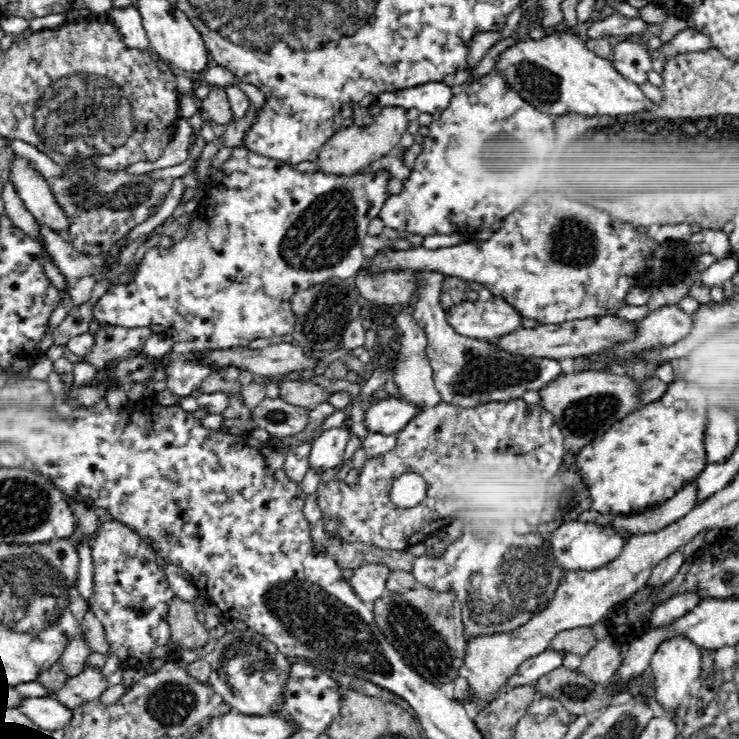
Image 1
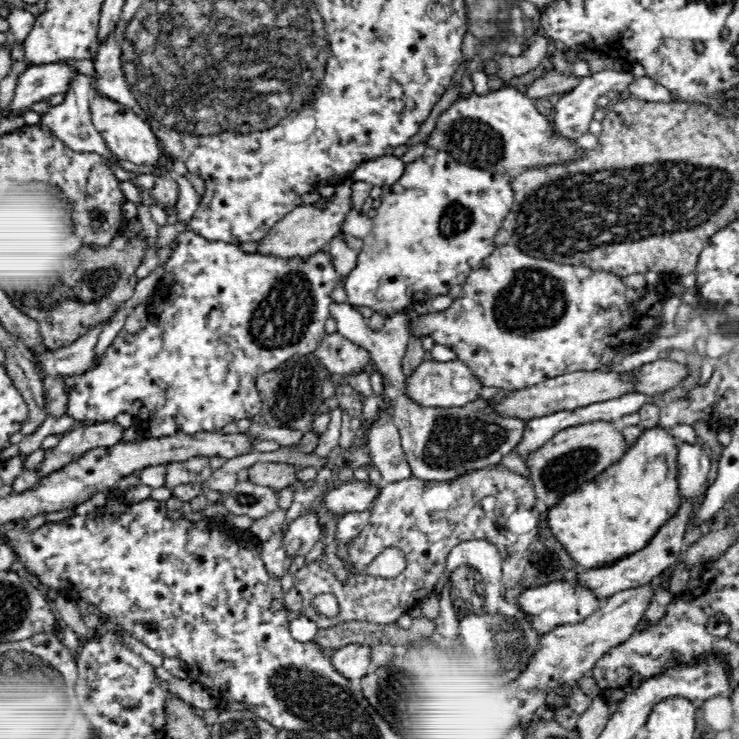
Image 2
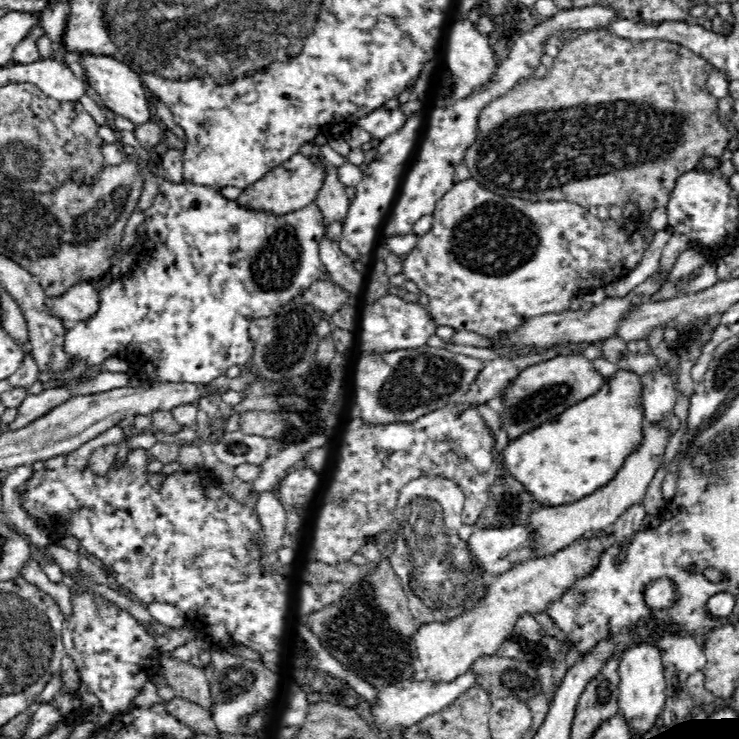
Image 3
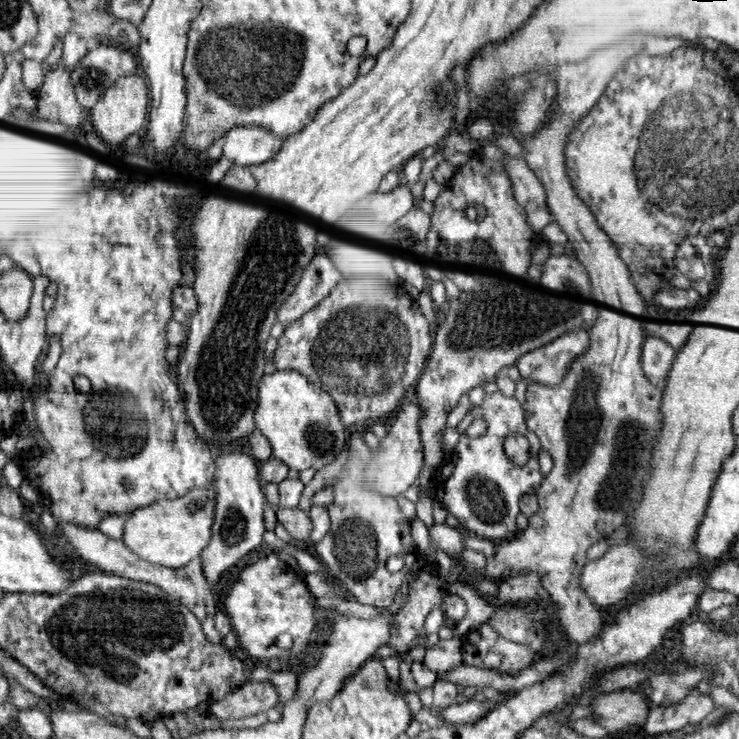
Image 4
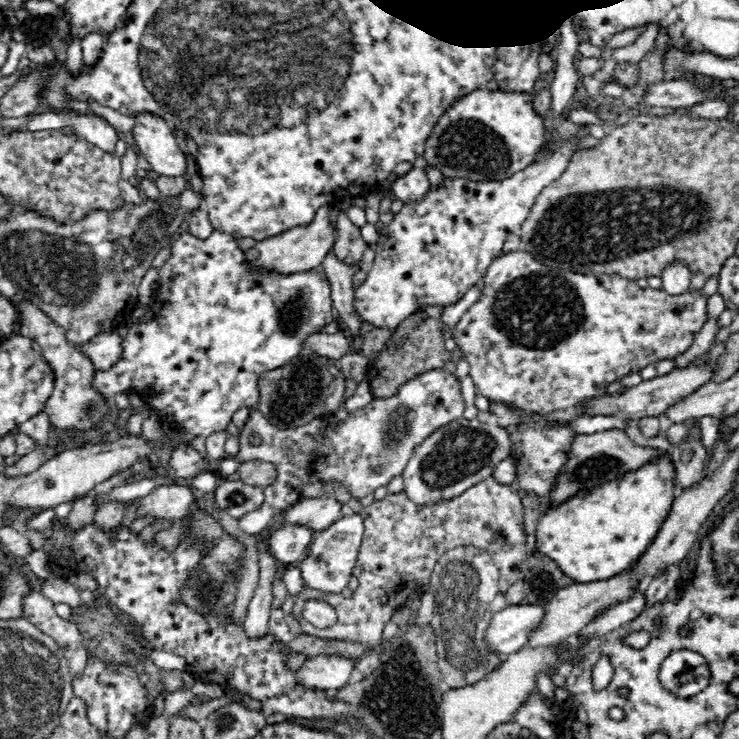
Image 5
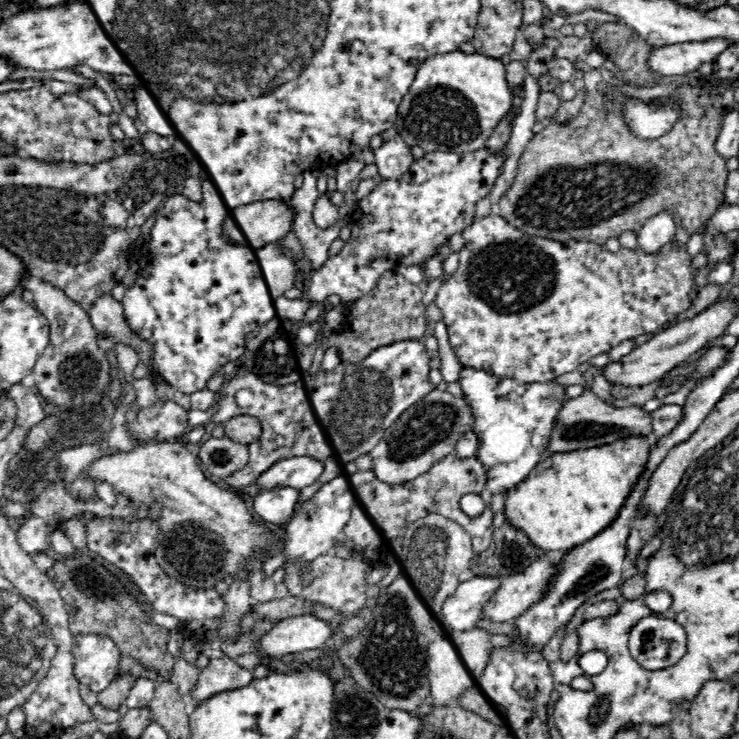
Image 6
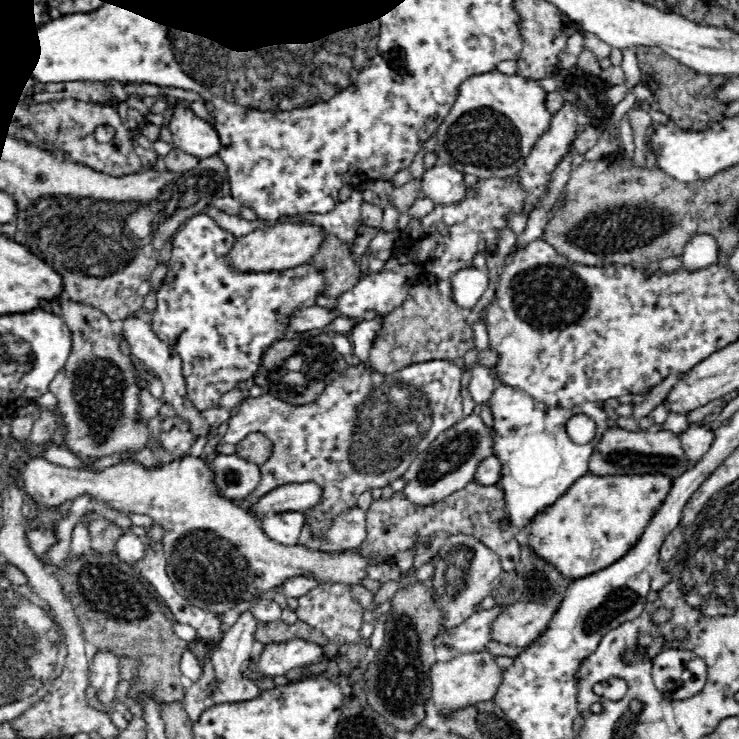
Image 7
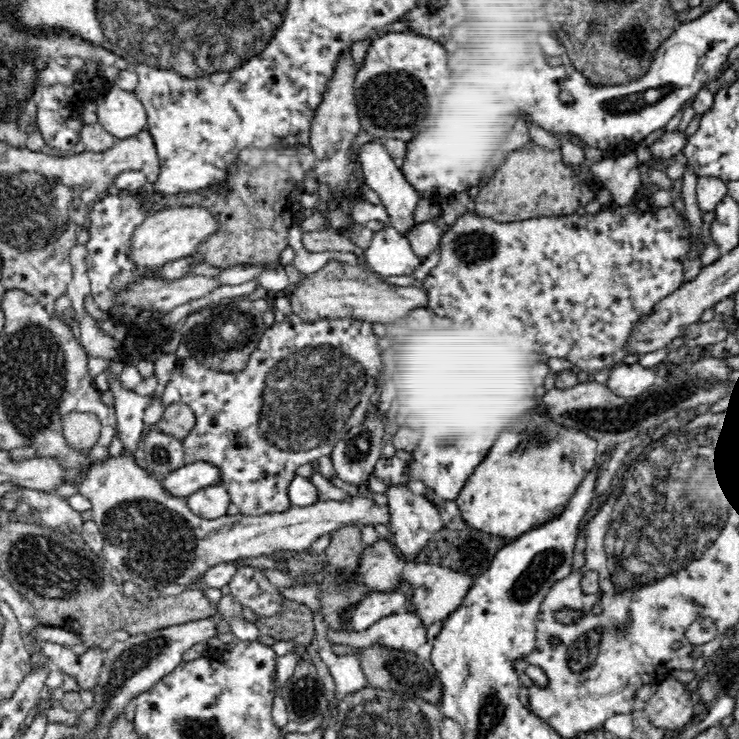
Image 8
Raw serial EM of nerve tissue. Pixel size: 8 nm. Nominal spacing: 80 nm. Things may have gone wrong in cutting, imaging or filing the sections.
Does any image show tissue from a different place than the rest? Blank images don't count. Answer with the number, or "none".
4

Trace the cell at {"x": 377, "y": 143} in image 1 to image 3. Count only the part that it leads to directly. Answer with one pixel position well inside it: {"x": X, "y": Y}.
{"x": 287, "y": 189}

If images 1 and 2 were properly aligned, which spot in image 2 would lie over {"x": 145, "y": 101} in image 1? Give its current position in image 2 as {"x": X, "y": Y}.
{"x": 98, "y": 194}

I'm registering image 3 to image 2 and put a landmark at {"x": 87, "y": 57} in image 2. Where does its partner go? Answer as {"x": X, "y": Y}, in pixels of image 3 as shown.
{"x": 69, "y": 0}

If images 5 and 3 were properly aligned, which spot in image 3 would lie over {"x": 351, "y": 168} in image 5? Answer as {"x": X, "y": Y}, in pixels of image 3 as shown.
{"x": 327, "y": 114}

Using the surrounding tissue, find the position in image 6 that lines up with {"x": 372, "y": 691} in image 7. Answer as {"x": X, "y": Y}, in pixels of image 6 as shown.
{"x": 366, "y": 667}

